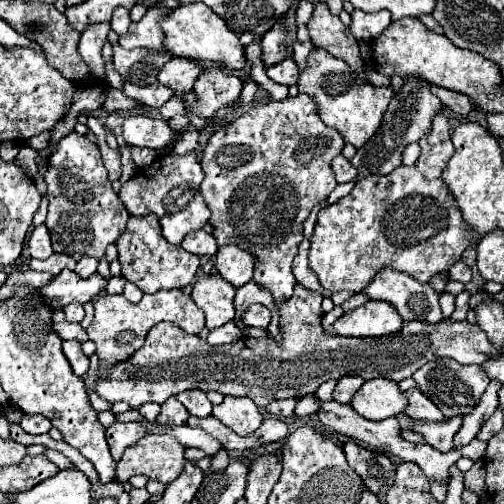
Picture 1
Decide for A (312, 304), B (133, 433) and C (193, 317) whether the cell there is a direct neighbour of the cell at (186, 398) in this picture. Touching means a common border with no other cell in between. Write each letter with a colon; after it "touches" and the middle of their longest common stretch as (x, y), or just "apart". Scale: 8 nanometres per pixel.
A: touches (191, 390)
B: apart
C: apart

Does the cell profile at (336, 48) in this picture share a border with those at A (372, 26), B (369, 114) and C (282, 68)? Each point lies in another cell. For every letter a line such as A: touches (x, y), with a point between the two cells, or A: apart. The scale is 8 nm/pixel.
A: touches (352, 33)
B: touches (339, 58)
C: apart

